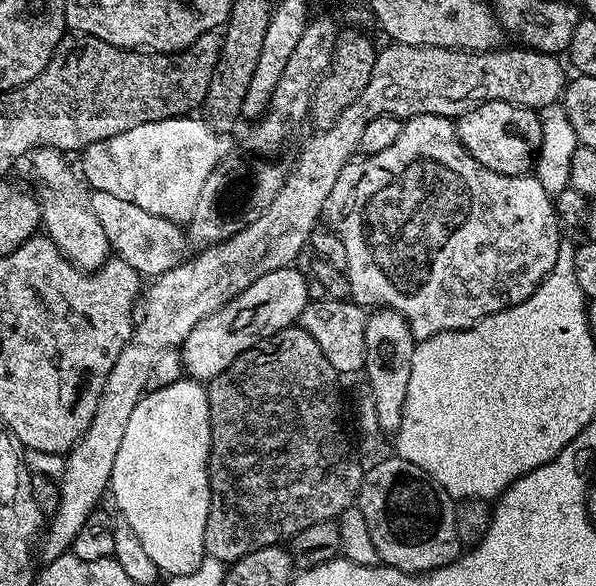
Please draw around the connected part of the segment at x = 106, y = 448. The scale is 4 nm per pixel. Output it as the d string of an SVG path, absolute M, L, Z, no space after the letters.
M396 42L388 46L390 48L382 47L378 51L377 61L371 70L371 82L367 82L363 94L359 94L359 98L351 102L351 106L347 106L343 114L339 114L339 118L333 125L310 135L301 153L297 155L297 161L285 175L279 194L275 194L275 202L267 206L267 210L258 220L251 222L251 226L239 230L239 234L222 240L219 244L202 247L200 249L202 252L194 260L192 258L182 260L171 270L156 277L150 283L153 284L150 288L148 285L143 296L143 305L146 308L144 321L134 327L129 341L125 343L123 350L119 350L119 358L115 358L115 366L112 366L111 374L107 376L91 424L87 426L81 440L75 443L67 453L65 472L59 479L61 501L58 504L58 510L48 521L47 530L42 531L39 536L39 556L40 559L42 556L42 561L54 560L66 555L72 549L73 540L79 534L79 530L84 524L89 523L94 515L93 507L100 502L101 495L106 495L111 470L115 466L115 454L119 454L119 445L123 443L123 433L127 431L127 422L131 419L131 410L135 410L135 406L149 388L149 375L155 358L159 358L159 354L163 354L168 348L180 346L187 338L187 334L191 334L191 330L195 330L195 326L203 322L203 318L211 318L211 314L227 306L227 302L243 294L243 290L247 290L251 282L263 278L263 274L271 274L271 270L290 267L296 261L293 259L301 251L306 251L309 236L313 229L318 227L325 211L325 204L329 201L331 186L335 186L335 178L341 173L343 166L358 155L359 138L363 138L363 129L367 127L367 122L371 122L371 118L380 116L408 118L423 114L456 118L464 112L470 112L476 104L486 104L488 100L511 102L515 106L540 110L543 106L558 103L562 99L567 83L566 65L564 63L561 65L556 55L535 52L524 46L502 47L500 50L488 52L462 52L459 48L428 48Z

